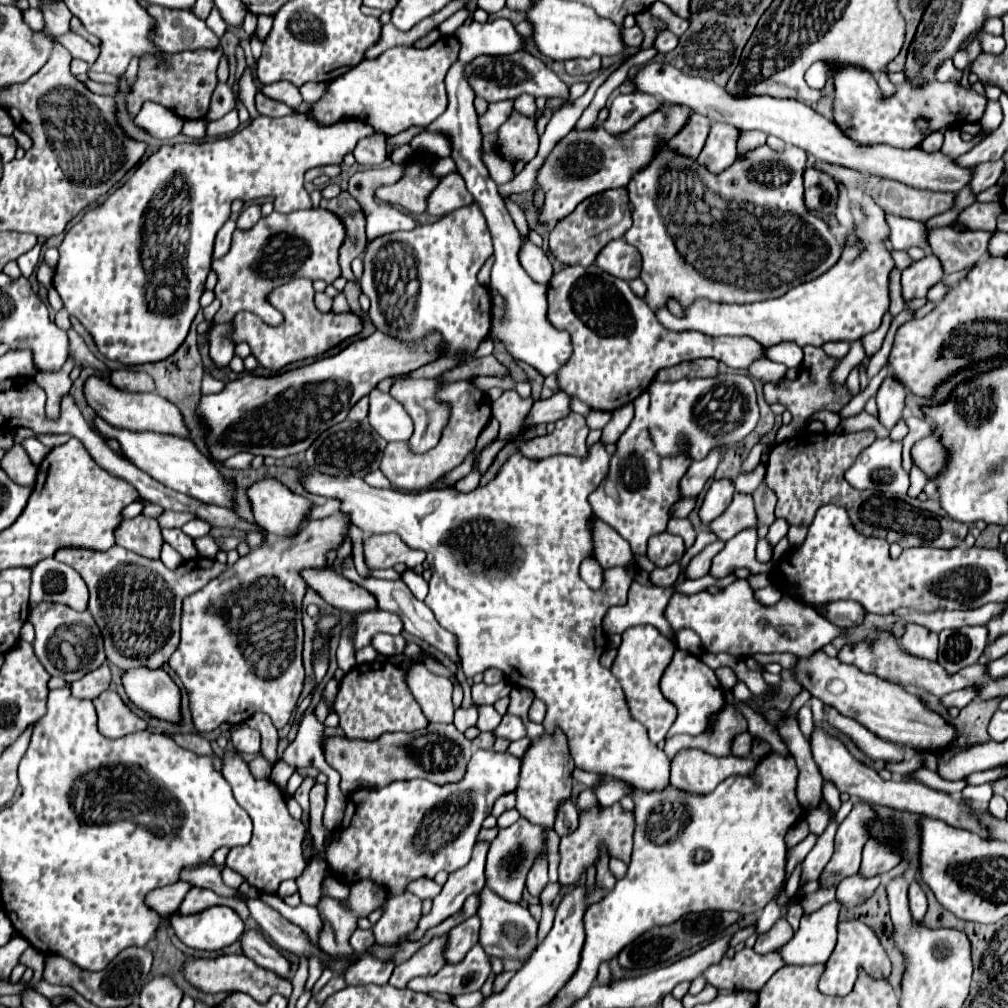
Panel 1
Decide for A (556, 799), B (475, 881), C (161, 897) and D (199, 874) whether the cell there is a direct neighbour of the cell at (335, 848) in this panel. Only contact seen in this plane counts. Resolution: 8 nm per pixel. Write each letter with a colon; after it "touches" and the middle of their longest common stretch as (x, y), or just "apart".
A: touches (518, 775)
B: touches (468, 861)
C: apart
D: apart

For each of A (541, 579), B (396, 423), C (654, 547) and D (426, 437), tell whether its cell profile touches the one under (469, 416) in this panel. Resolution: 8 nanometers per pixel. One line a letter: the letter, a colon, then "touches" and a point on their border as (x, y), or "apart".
A: touches (410, 490)
B: touches (396, 442)
C: apart
D: touches (443, 430)

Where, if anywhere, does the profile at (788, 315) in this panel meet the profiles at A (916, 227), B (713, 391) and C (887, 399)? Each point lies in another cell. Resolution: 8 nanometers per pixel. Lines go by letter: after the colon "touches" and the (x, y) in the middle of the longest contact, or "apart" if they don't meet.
A: touches (887, 226)
B: apart
C: apart

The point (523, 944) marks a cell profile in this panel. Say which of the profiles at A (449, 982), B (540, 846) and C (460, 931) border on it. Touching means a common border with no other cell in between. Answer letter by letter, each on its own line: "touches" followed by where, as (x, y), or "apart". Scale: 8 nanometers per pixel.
A: touches (483, 949)
B: touches (500, 895)
C: touches (479, 927)

